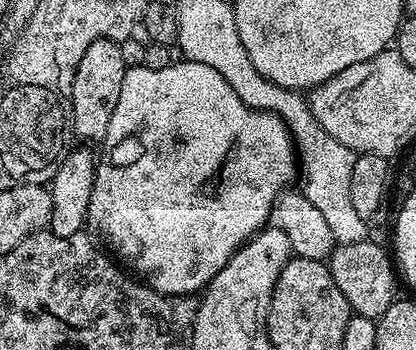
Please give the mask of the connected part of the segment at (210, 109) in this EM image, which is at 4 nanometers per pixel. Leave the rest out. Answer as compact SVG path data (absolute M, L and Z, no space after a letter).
M183 59L173 60L172 65L162 67L162 71L150 71L150 67L143 64L125 68L122 95L118 95L118 107L114 107L114 115L110 115L110 127L106 127L106 135L99 149L93 190L90 194L88 211L90 225L108 240L107 248L117 258L124 257L123 264L143 284L149 285L154 291L165 293L167 297L196 295L204 286L209 285L214 275L218 275L218 271L226 267L228 260L241 249L244 242L269 224L268 216L269 219L273 216L277 198L292 185L291 181L295 177L297 180L298 177L296 142L292 140L292 132L288 130L283 119L277 113L246 107L246 103L242 103L242 99L234 95L234 87L230 87L230 83L226 83L226 79L222 79L222 75L214 71L214 67L206 67L206 63L194 63Z

